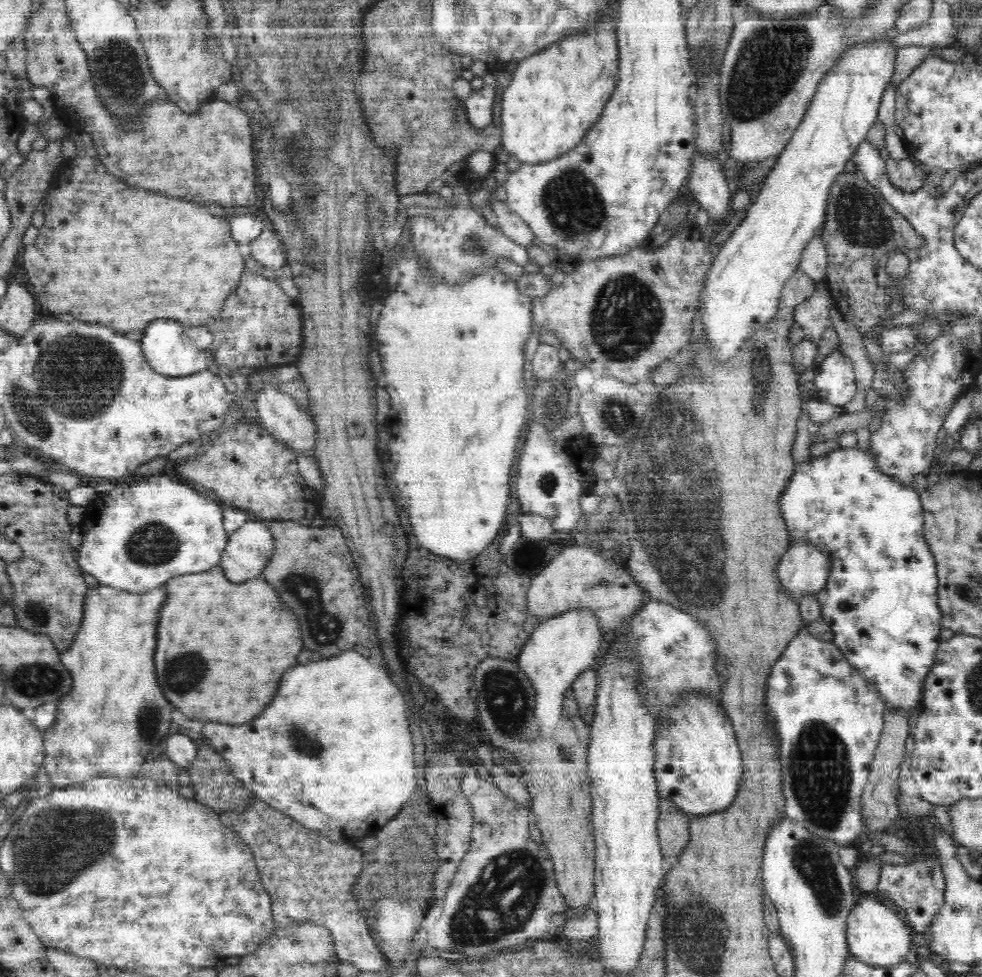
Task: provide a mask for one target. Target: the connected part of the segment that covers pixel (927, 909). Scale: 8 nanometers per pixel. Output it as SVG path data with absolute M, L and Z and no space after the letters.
M939 858L904 865L883 864L874 894L882 900L892 900L894 906L902 908L910 922L909 928L922 937L945 902L945 876Z

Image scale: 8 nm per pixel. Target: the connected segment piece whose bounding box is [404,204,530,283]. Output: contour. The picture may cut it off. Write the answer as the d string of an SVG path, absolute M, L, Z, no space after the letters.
M454 204L440 214L448 214L442 220L432 220L426 216L414 216L404 226L410 230L410 242L420 258L428 258L432 262L432 274L435 278L444 278L448 283L460 282L476 271L482 271L488 266L498 266L500 258L506 258L518 266L528 267L526 247L519 246L499 229L490 225L476 208Z

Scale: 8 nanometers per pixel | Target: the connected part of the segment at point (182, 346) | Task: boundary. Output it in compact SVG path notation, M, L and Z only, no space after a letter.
M156 320L156 322L152 322L152 326L146 326L140 344L143 355L152 370L166 377L186 377L196 374L206 370L210 363L208 354L205 354L203 349L199 349L186 334L186 328L174 320Z

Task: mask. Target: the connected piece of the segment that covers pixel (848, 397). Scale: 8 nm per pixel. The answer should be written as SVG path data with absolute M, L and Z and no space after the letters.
M839 350L833 351L815 368L813 396L834 406L848 404L856 394L853 362Z

